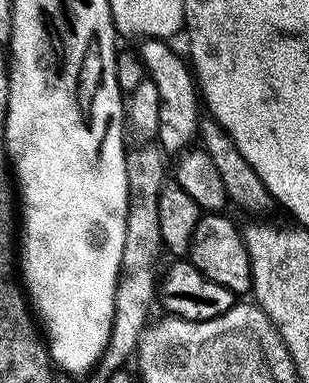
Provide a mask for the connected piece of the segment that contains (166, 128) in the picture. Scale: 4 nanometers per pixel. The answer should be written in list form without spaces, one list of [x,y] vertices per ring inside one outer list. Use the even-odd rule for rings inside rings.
[[[146,38],[140,43],[139,53],[147,78],[154,81],[159,90],[159,124],[156,141],[166,155],[176,156],[194,145],[198,137],[197,125],[201,123],[203,110],[199,105],[199,88],[195,83],[190,63],[182,55],[181,59],[169,46],[172,45],[168,41]]]

